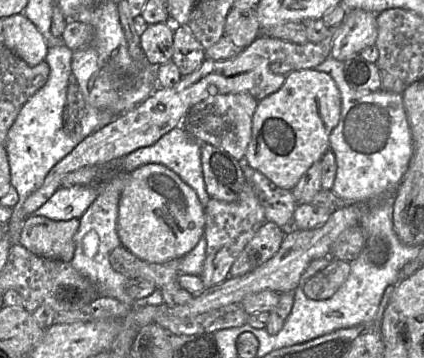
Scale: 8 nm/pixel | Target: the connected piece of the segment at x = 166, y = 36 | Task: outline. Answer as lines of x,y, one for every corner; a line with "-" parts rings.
171,22
143,26
141,47
150,64
160,66
172,60
173,37

